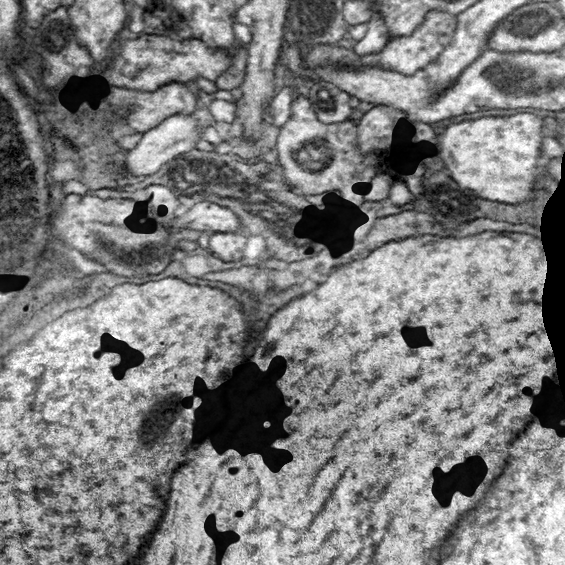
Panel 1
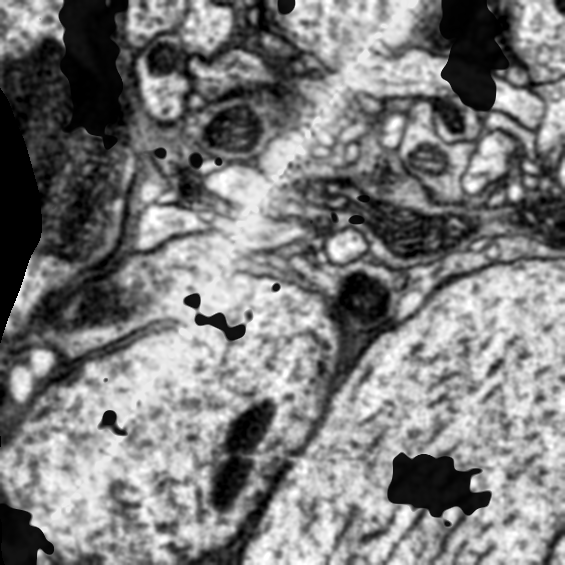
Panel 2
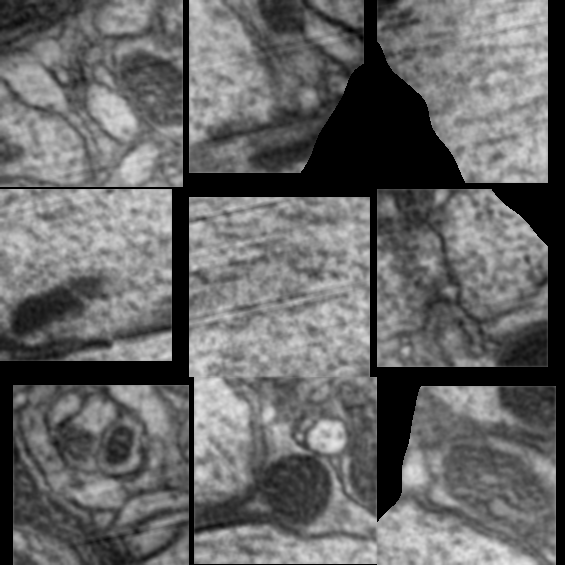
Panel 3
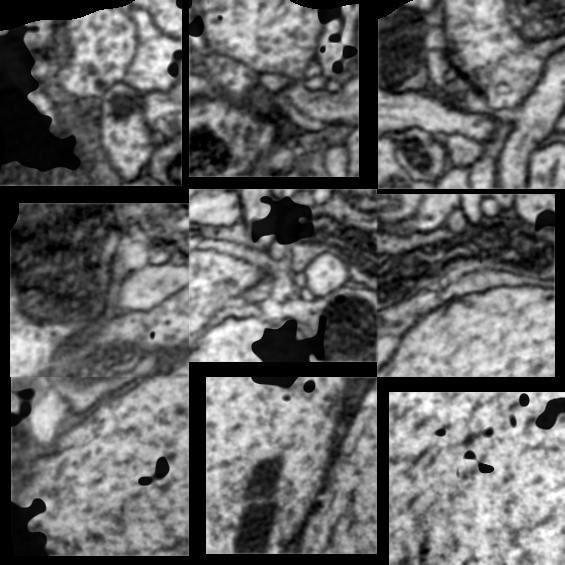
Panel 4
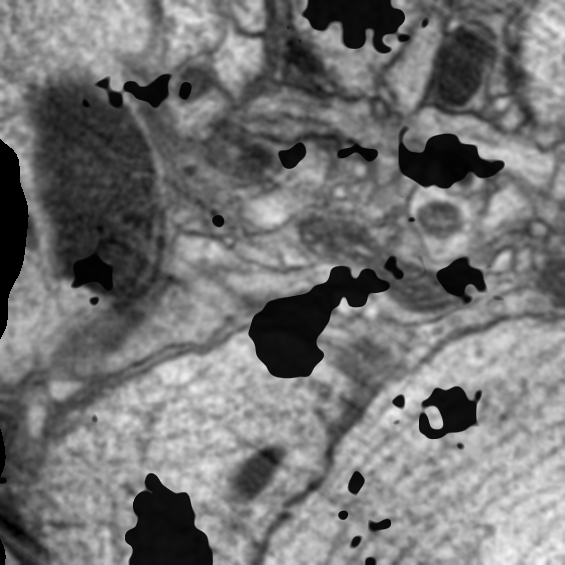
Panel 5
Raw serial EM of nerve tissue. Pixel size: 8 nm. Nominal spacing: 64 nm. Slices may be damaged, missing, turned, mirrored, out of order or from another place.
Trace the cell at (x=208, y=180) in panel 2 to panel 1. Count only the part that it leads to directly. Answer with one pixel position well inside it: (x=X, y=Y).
(x=179, y=134)

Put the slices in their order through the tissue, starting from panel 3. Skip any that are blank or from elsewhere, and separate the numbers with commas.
3, 4, 2, 5, 1

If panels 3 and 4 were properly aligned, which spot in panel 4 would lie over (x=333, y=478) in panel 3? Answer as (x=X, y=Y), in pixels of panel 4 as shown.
(x=362, y=293)

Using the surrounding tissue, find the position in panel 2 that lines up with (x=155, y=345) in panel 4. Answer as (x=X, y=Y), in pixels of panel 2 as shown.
(x=147, y=284)

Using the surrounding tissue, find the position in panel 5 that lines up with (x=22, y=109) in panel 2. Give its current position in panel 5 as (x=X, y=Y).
(x=47, y=132)

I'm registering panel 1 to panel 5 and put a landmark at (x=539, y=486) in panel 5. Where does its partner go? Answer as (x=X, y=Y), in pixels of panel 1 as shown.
(x=436, y=409)

